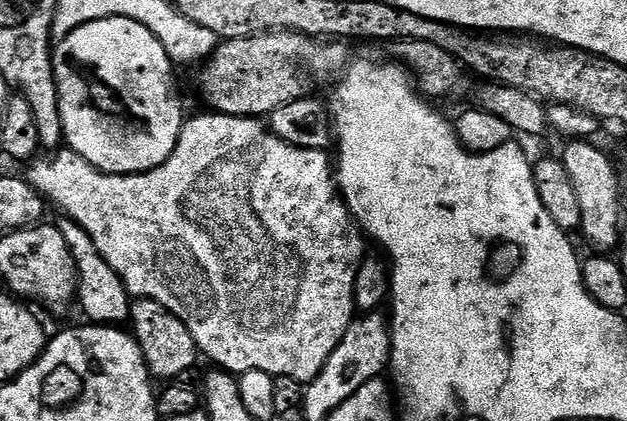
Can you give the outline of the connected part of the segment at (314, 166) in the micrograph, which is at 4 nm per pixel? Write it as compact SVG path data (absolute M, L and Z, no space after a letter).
M206 111L203 117L194 117L183 124L176 147L172 155L160 167L149 169L147 173L105 173L92 163L88 163L69 147L64 147L53 154L51 161L38 159L24 173L30 186L42 194L51 206L63 209L69 220L80 223L88 235L92 235L92 243L100 251L120 275L124 287L131 298L147 297L172 311L188 331L192 331L192 339L198 345L198 352L203 358L211 357L219 370L241 375L248 371L264 371L270 377L291 376L301 383L309 383L320 375L324 363L328 363L328 355L336 351L340 339L344 339L344 331L356 320L354 308L354 288L358 278L358 269L367 256L367 238L364 236L354 216L348 211L336 184L336 169L332 157L324 149L305 149L290 145L284 139L271 133L267 122L257 117L233 117L227 113Z

